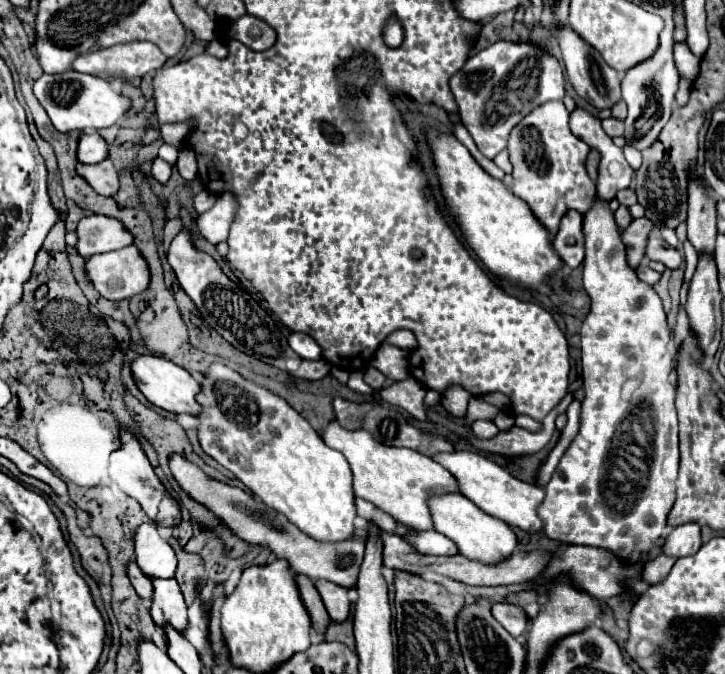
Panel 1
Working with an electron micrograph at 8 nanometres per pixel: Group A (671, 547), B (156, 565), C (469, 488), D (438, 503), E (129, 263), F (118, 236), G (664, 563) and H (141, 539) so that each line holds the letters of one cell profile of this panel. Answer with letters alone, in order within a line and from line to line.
A
B H
C
D
E
F
G

